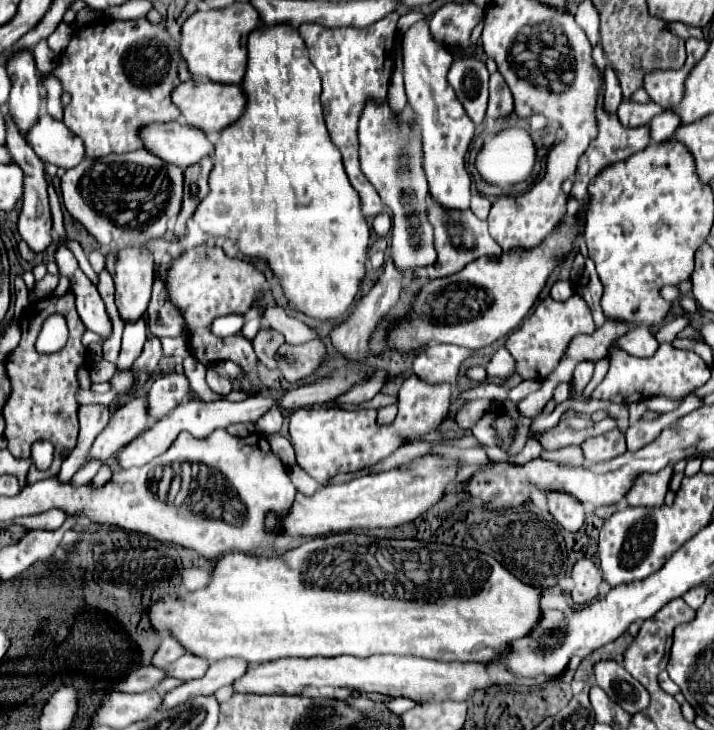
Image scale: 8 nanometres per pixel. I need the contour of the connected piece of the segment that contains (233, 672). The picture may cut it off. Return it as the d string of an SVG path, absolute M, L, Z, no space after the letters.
M224 659L224 661L214 661L210 669L206 671L204 677L186 681L184 685L176 687L174 691L164 695L164 705L160 711L168 711L176 705L182 705L184 701L198 697L198 695L212 695L224 685L232 685L236 679L240 679L248 669L246 661L240 659Z

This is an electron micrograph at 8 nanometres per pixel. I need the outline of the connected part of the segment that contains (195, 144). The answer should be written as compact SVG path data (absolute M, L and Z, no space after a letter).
M184 121L152 123L142 127L140 135L148 151L182 169L212 155L214 151L214 143L204 135L204 131Z

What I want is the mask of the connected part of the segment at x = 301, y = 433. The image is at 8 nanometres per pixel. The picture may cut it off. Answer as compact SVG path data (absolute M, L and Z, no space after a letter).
M410 375L400 387L398 415L390 425L378 423L376 409L346 411L330 405L300 407L290 415L290 441L296 449L298 465L320 485L326 485L334 475L342 471L360 471L372 463L378 463L398 447L420 441L422 435L436 431L438 425L450 415L450 397L450 385L428 385L416 375Z

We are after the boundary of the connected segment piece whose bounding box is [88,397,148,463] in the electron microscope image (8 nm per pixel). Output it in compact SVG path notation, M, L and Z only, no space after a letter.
M142 397L128 401L116 413L112 413L110 423L96 437L88 459L98 457L102 463L110 461L122 449L122 445L128 445L128 441L132 441L144 431L146 423L148 423L148 401L144 401Z

